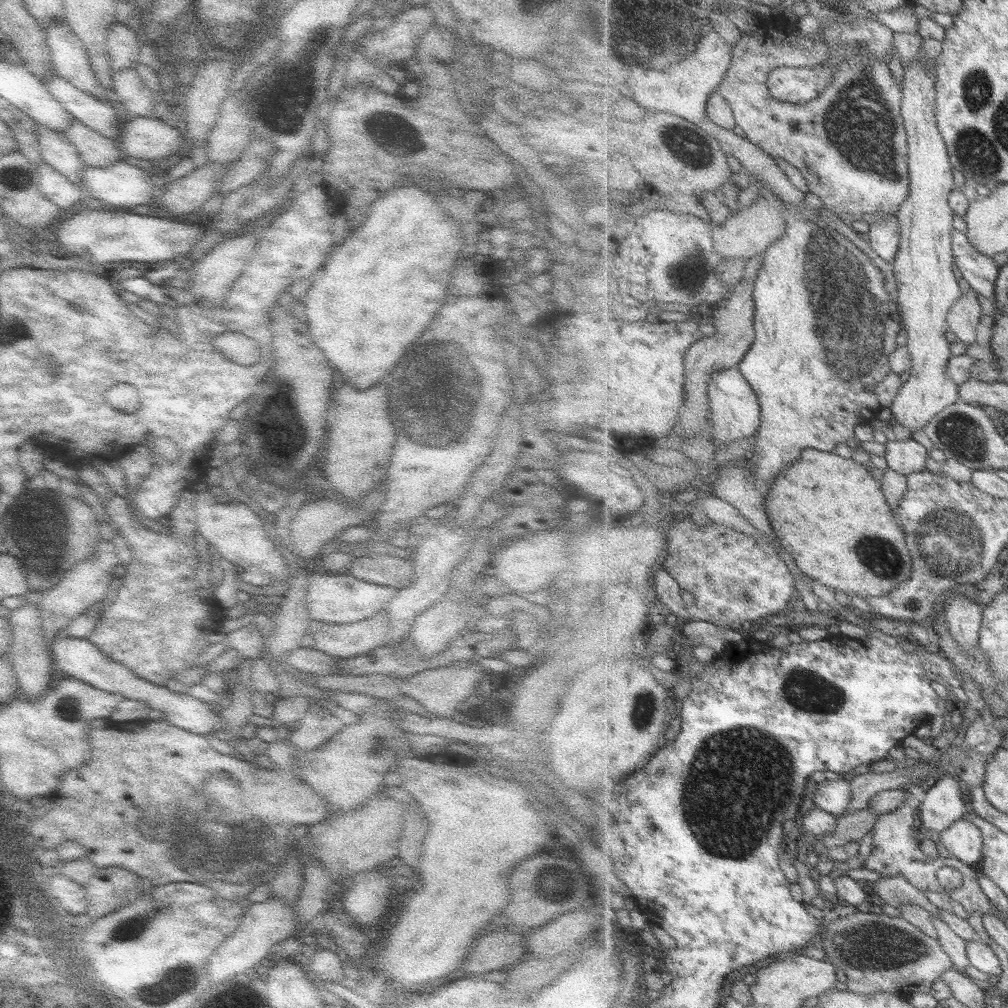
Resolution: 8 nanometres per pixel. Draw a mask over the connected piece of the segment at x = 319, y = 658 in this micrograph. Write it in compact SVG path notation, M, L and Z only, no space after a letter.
M301 645L289 654L286 667L294 667L304 673L339 674L343 658L318 650L315 646Z

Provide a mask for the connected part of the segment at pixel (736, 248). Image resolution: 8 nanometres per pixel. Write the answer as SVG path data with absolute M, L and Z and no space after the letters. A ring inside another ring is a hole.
M764 197L752 203L750 207L745 207L742 211L732 216L724 225L716 226L712 224L712 232L715 236L717 249L728 259L750 259L752 256L762 255L778 239L786 235L786 218L784 214L774 206L772 202L764 200Z

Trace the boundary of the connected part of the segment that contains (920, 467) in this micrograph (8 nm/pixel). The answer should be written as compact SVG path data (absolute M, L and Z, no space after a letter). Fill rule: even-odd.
M910 438L906 441L889 441L886 447L888 468L907 475L927 470L931 458L930 450L924 444Z

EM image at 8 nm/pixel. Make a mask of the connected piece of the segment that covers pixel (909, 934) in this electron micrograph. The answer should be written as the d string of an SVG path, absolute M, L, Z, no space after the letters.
M864 908L850 916L841 912L838 920L827 921L821 939L823 950L828 956L825 960L844 971L848 978L848 990L852 992L862 994L895 992L903 997L910 997L911 994L918 992L930 993L934 982L941 980L942 976L955 966L952 957L938 939L932 938L904 917L871 913Z

